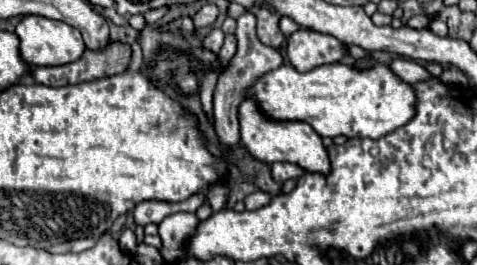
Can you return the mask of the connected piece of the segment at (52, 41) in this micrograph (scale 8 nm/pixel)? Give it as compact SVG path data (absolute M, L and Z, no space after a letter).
M24 16L16 26L16 36L20 38L20 56L28 66L64 66L76 62L86 50L86 44L78 30L66 22L48 20L42 16Z

